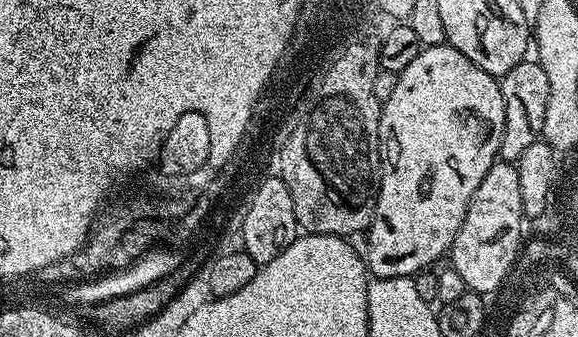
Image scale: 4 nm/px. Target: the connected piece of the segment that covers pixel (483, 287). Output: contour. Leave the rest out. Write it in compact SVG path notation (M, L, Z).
M516 163L493 164L467 206L467 214L459 226L459 234L455 234L451 249L451 267L457 271L459 278L463 278L468 291L493 294L500 289L506 279L504 273L509 261L515 258L517 242L523 238L521 220L524 216Z

